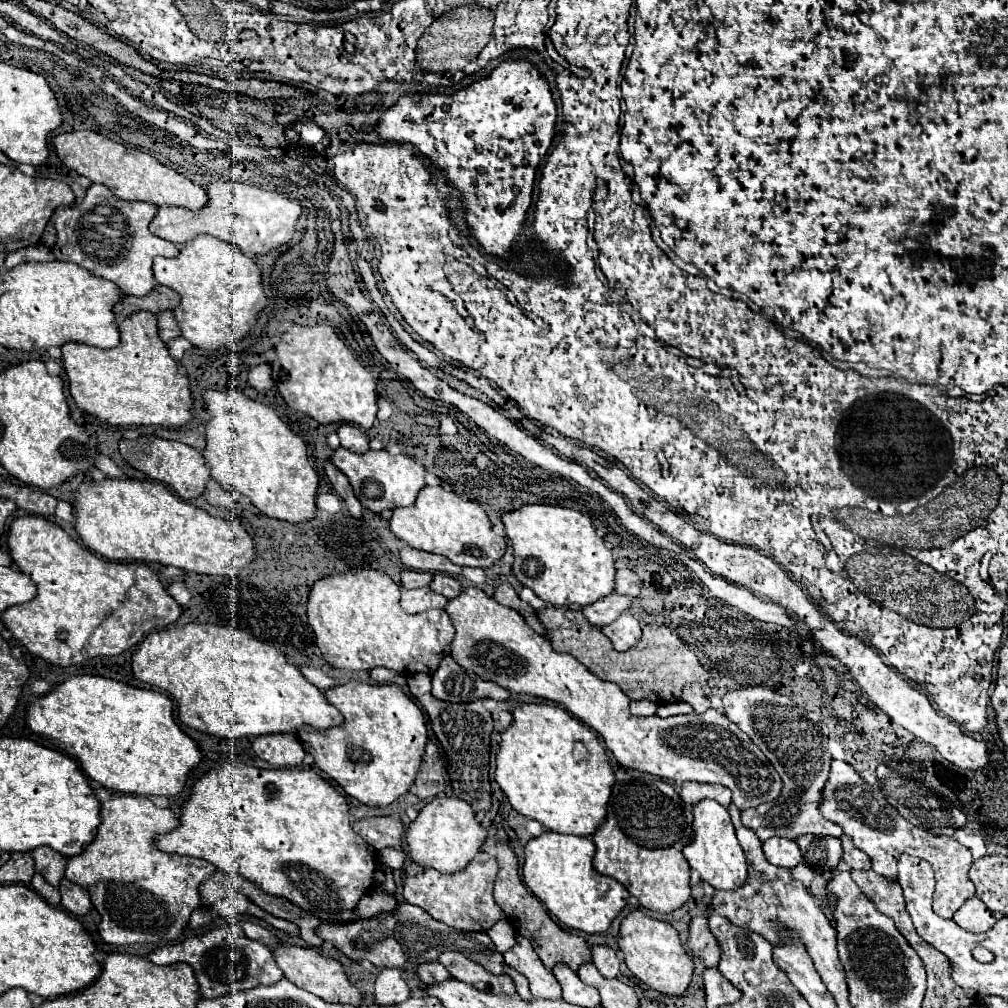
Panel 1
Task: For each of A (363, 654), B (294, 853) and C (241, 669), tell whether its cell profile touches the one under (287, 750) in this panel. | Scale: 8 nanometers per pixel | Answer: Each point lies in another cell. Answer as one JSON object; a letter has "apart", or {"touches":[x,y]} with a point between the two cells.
{"A":"apart","B":{"touches":[287,767]},"C":{"touches":[274,733]}}

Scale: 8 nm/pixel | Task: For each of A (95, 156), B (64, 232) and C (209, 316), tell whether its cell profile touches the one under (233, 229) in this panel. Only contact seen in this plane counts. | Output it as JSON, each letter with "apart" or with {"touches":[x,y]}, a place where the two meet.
{"A":{"touches":[189,208]},"B":{"touches":[160,236]},"C":{"touches":[222,240]}}

